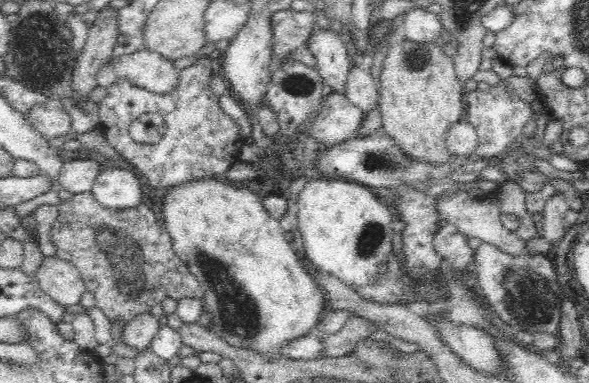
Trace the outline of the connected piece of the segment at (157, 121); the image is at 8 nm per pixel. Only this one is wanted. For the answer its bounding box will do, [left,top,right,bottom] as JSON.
[99,56,243,188]

